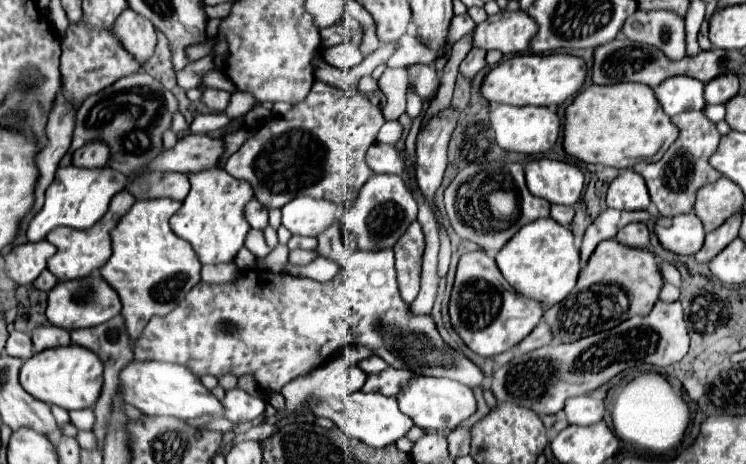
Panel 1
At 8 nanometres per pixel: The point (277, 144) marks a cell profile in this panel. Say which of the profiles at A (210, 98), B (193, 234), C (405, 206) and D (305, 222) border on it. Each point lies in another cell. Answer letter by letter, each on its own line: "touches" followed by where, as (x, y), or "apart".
A: apart
B: touches (239, 179)
C: touches (359, 192)
D: touches (308, 197)

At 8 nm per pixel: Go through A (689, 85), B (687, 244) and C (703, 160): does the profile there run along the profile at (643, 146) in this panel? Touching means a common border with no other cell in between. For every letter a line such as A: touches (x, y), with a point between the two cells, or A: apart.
A: touches (660, 104)
B: apart
C: touches (666, 150)

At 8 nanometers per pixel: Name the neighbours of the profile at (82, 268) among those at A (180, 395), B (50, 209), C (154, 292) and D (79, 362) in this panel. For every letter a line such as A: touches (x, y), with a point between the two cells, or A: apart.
A: apart
B: touches (90, 226)
C: touches (111, 237)
D: apart

